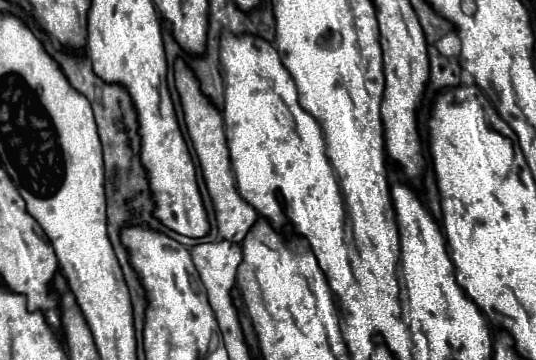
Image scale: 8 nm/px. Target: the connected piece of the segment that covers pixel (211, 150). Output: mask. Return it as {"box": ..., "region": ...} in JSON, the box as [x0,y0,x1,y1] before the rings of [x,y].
{"box":[174,59,258,245],"region":[[[182,59],[176,61],[174,71],[176,71],[176,87],[178,87],[178,93],[180,93],[180,99],[182,99],[188,133],[192,137],[196,155],[200,159],[200,167],[202,167],[202,173],[204,173],[206,185],[208,185],[208,193],[210,193],[210,197],[214,201],[216,221],[218,221],[218,233],[220,233],[222,239],[240,245],[244,241],[244,237],[248,235],[248,231],[258,221],[258,213],[236,191],[234,175],[230,171],[230,155],[228,155],[228,147],[226,147],[226,137],[224,137],[224,127],[222,127],[222,115],[200,93],[198,81],[194,79],[192,71],[184,65]]]}

